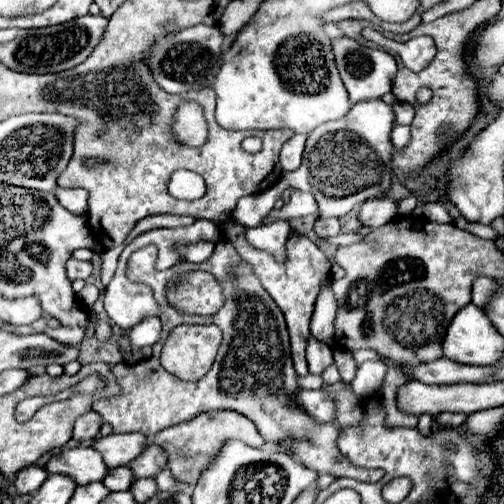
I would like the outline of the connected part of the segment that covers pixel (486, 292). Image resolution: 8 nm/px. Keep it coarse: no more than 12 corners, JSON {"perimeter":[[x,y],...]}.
{"perimeter":[[476,278],[472,304],[486,308],[500,284],[496,280]]}

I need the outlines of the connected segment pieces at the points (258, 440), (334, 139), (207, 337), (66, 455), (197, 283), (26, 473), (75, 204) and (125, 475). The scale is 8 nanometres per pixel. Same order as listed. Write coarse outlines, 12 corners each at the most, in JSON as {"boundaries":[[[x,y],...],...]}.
{"boundaries":[[[230,410],[202,412],[160,430],[176,480],[194,486],[228,438],[264,446]],[[354,104],[310,132],[302,166],[242,198],[262,224],[286,188],[344,216],[392,186],[394,110]],[[184,324],[170,332],[162,366],[184,382],[214,363],[222,330]],[[92,446],[50,458],[50,474],[78,484],[102,482],[110,468]],[[190,272],[168,288],[180,312],[216,314],[224,304],[220,282]],[[28,466],[14,482],[18,494],[32,494],[44,484],[48,472]],[[56,188],[54,196],[74,214],[86,214],[88,192],[84,188]],[[128,466],[114,468],[104,486],[114,492],[130,490],[134,472]]]}

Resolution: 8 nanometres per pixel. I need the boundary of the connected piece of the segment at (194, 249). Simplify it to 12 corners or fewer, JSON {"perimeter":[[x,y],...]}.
{"perimeter":[[212,242],[178,246],[188,262],[204,262],[212,256]]}

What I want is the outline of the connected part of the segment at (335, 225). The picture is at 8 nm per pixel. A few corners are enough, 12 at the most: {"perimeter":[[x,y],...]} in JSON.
{"perimeter":[[318,218],[314,230],[320,238],[340,232],[338,218]]}

